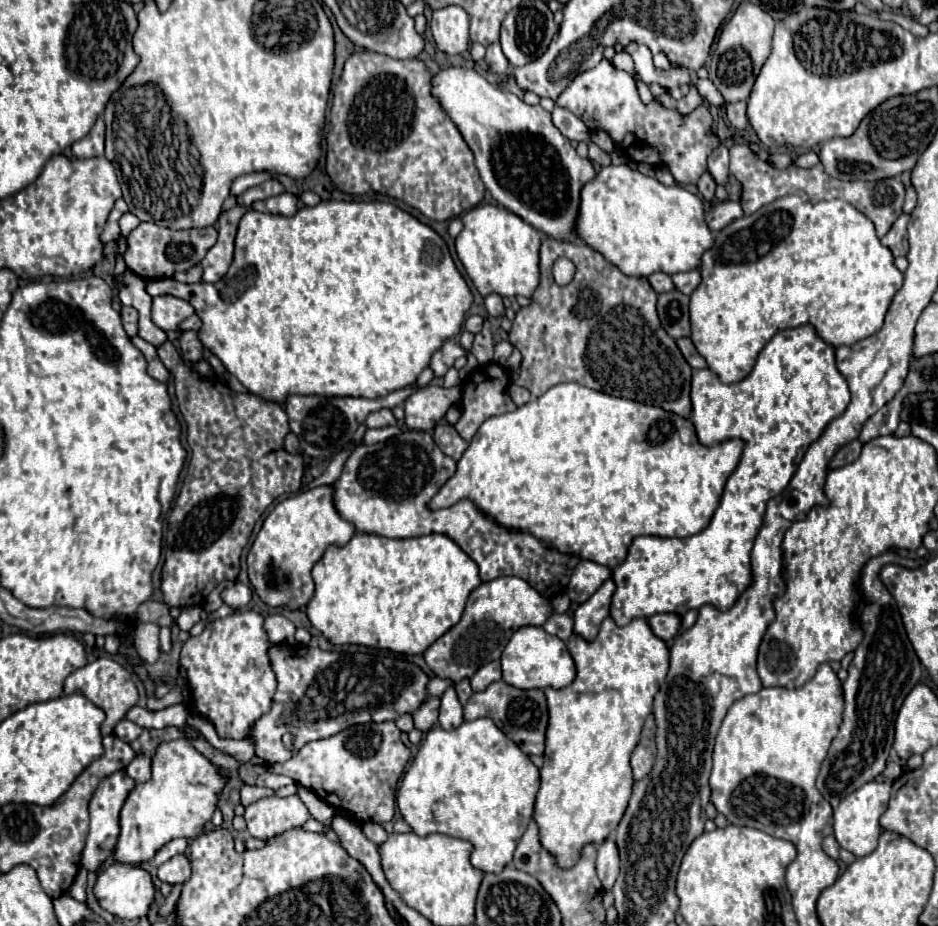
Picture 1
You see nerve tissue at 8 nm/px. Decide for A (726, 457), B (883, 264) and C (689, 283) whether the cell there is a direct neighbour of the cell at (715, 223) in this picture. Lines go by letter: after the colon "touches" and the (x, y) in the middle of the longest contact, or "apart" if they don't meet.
A: apart
B: touches (729, 223)
C: apart

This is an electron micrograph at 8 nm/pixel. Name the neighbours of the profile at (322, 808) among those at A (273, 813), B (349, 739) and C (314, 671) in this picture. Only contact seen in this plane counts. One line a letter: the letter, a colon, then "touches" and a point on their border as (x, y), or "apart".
A: touches (304, 804)
B: touches (318, 796)
C: apart

